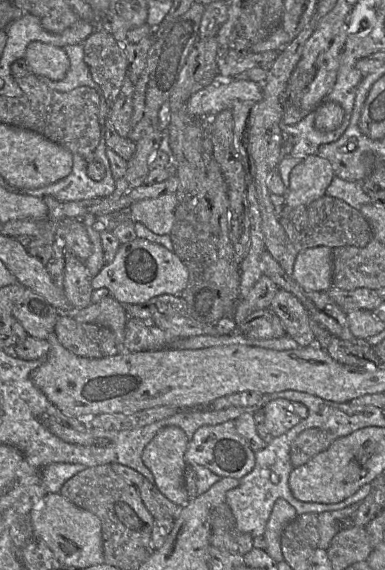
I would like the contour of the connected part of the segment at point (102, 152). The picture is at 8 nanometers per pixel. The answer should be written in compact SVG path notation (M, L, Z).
M100 129L99 144L95 149L95 159L101 162L105 168L105 175L100 181L92 180L86 173L87 161L79 154L73 154L72 170L68 176L44 187L19 188L19 194L42 199L50 195L61 203L110 196L116 188L116 181L112 176L106 148L105 135Z

